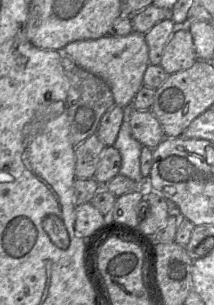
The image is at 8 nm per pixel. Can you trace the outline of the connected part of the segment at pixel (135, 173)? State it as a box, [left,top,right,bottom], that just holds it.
[114,103,146,182]

